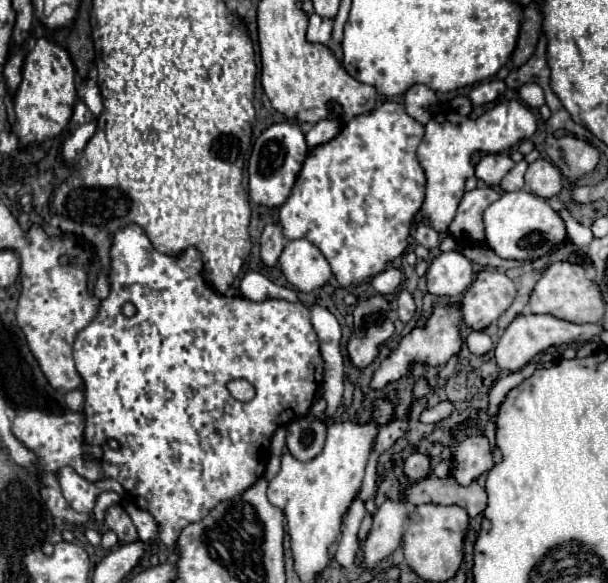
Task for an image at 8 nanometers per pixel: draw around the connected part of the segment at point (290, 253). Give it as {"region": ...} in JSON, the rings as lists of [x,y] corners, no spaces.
{"region":[[[295,239],[285,245],[279,257],[279,267],[285,279],[303,293],[325,285],[333,275],[323,253],[305,239]]]}

